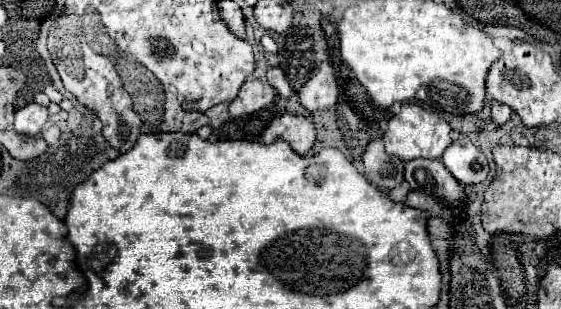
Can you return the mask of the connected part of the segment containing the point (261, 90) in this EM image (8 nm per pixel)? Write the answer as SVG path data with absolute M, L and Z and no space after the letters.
M247 78L241 86L237 98L229 104L229 112L233 118L253 114L267 104L271 104L275 98L275 88L269 82L261 82L257 78Z

